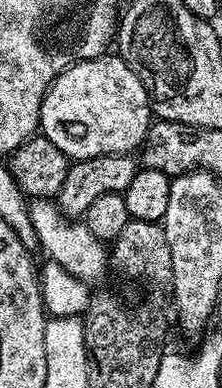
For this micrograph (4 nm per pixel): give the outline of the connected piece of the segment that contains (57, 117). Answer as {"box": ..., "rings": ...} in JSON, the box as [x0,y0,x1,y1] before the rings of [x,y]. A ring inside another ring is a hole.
{"box":[38,56,152,160],"rings":[[[103,56],[68,67],[50,85],[38,121],[41,137],[51,141],[70,160],[101,154],[126,156],[146,141],[152,125],[152,107],[146,86],[127,62],[117,56]]]}

